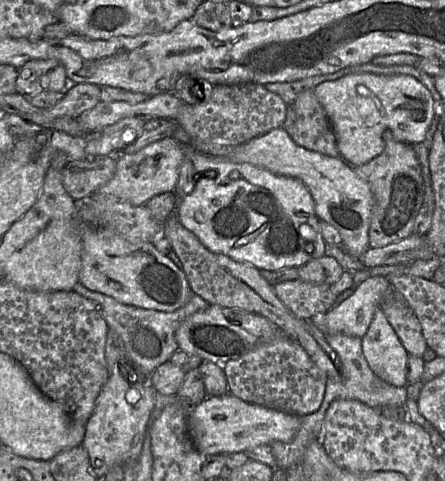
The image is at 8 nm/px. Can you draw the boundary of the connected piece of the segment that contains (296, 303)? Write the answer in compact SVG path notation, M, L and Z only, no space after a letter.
M294 279L273 286L278 299L301 319L310 320L312 316L328 311L337 299L330 290L331 285L315 285Z

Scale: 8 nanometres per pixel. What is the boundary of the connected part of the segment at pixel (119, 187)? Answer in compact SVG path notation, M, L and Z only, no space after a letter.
M173 137L152 142L136 153L120 154L116 158L113 178L95 193L111 195L134 206L145 205L158 194L174 191L179 169L186 157L183 144Z

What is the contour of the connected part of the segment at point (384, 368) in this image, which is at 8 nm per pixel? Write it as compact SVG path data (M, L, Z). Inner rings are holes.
M380 306L362 337L362 350L370 368L380 379L395 387L406 386L407 359L410 354Z

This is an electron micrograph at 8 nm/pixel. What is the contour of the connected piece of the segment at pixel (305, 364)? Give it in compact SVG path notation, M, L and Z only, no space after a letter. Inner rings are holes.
M281 334L270 343L262 345L243 356L222 365L227 379L228 392L241 400L266 408L303 417L317 411L324 398L327 376L309 357L306 350L290 337Z

